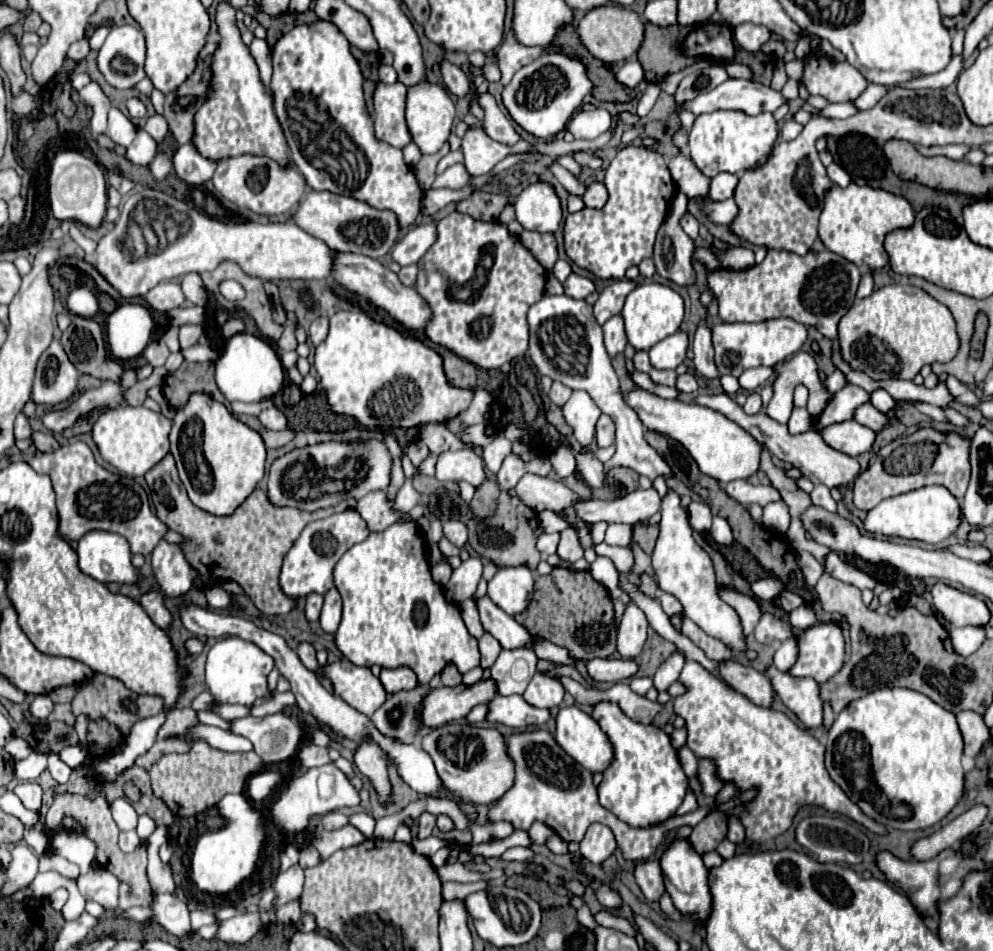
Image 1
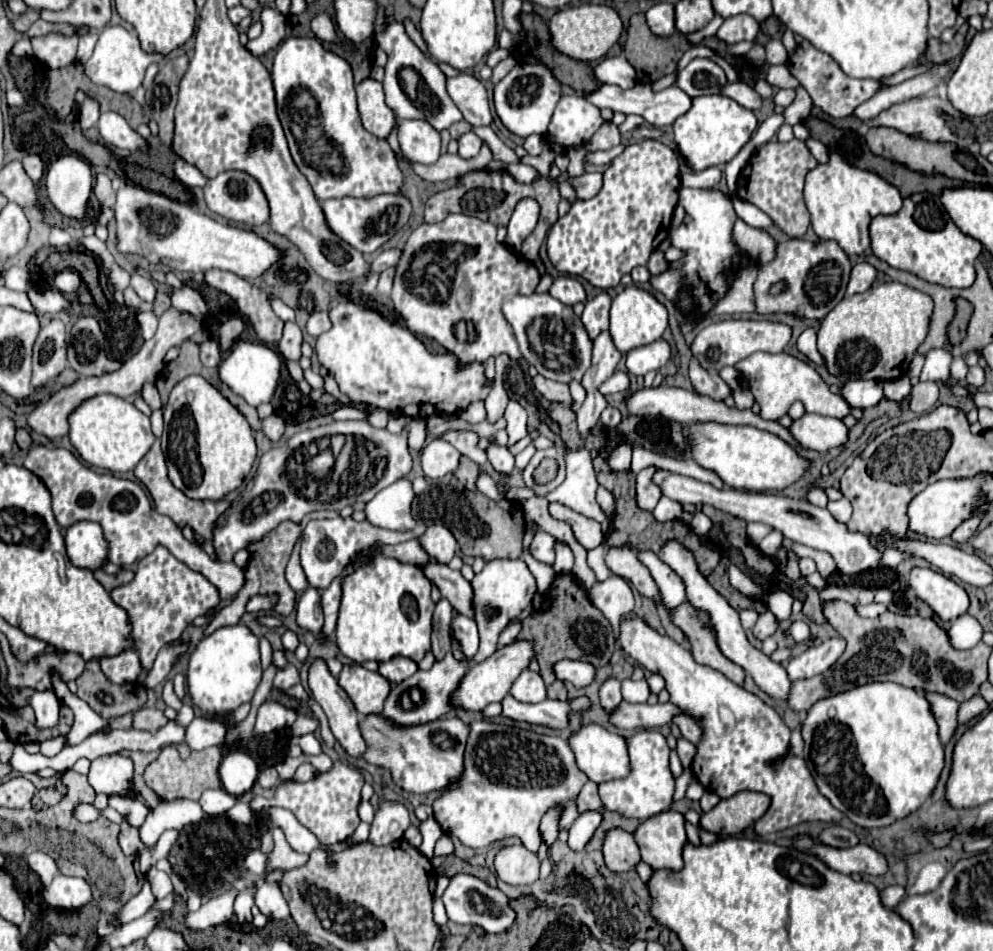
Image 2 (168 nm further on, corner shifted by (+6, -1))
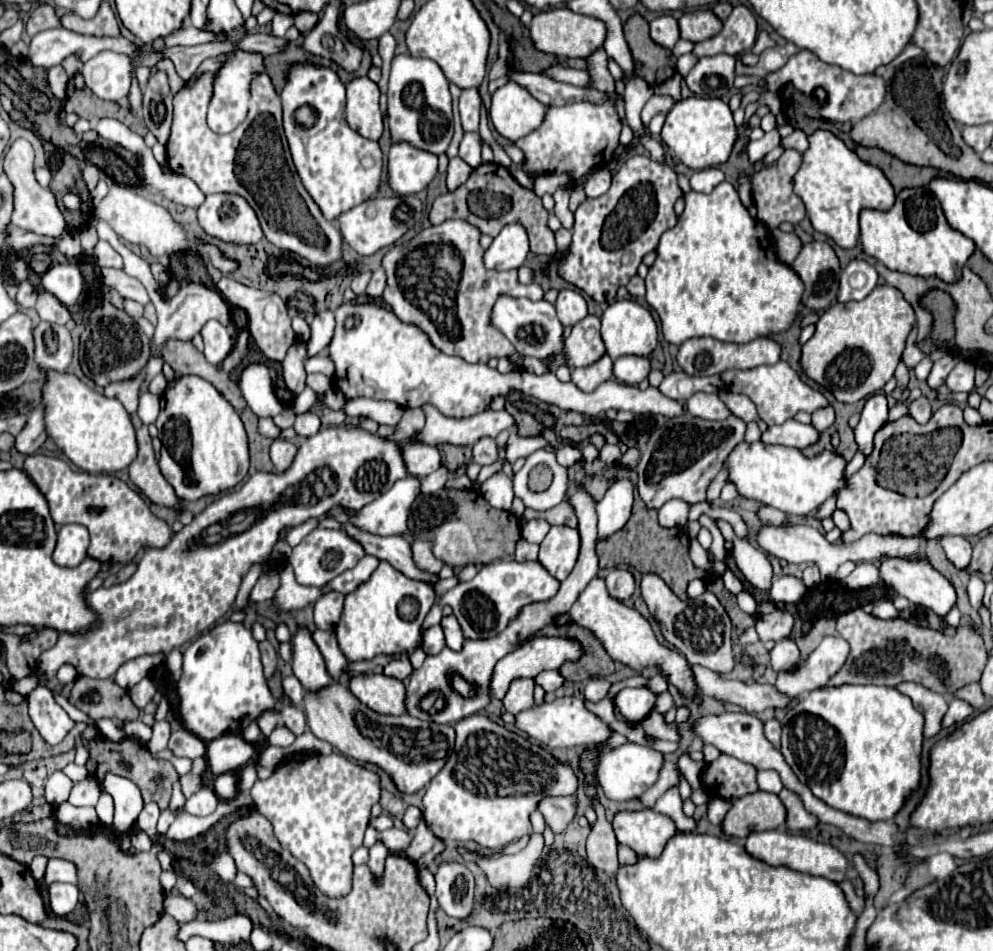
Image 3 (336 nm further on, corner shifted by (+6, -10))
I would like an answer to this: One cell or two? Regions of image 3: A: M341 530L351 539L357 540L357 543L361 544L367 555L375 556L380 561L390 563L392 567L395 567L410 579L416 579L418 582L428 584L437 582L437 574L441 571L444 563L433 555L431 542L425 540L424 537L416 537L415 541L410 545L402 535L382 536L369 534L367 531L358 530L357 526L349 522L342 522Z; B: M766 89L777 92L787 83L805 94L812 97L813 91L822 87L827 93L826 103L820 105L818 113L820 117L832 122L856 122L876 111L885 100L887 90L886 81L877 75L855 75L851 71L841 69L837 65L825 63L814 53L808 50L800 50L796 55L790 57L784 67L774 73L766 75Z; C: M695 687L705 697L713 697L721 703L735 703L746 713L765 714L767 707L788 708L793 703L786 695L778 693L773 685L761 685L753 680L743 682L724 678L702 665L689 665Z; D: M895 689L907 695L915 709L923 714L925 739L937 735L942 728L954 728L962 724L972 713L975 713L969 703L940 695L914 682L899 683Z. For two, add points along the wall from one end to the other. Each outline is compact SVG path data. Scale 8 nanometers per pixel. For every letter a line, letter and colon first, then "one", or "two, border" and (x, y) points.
A: two, border (411, 545), (412, 560), (422, 570), (436, 575)
B: one
C: one
D: two, border (948, 697), (946, 710), (940, 719), (942, 727)

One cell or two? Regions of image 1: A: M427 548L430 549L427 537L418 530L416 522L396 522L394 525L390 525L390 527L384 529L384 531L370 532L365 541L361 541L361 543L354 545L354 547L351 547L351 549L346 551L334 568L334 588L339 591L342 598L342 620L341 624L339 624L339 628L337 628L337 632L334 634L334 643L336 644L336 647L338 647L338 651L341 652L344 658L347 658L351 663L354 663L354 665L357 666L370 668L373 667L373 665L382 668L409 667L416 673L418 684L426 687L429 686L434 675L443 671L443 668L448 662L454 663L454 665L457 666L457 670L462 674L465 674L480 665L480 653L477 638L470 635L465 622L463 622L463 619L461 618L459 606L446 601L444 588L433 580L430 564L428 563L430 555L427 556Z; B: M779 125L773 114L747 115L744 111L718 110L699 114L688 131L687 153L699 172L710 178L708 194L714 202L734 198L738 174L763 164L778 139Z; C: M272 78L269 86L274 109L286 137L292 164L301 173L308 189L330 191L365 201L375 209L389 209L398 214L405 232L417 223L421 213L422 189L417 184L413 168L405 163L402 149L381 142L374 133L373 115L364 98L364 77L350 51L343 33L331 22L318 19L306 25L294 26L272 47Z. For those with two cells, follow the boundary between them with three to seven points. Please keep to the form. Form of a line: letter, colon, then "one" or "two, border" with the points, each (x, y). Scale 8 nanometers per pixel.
A: one
B: two, border (737, 174), (722, 171), (710, 178)
C: one

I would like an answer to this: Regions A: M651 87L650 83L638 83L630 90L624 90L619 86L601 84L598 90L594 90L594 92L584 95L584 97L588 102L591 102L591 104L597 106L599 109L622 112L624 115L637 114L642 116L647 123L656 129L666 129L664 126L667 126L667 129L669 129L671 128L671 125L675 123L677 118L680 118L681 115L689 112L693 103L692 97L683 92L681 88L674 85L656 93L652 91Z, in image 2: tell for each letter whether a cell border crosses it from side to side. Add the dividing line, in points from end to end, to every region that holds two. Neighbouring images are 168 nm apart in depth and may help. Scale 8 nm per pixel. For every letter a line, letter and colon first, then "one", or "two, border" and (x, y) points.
A: one

